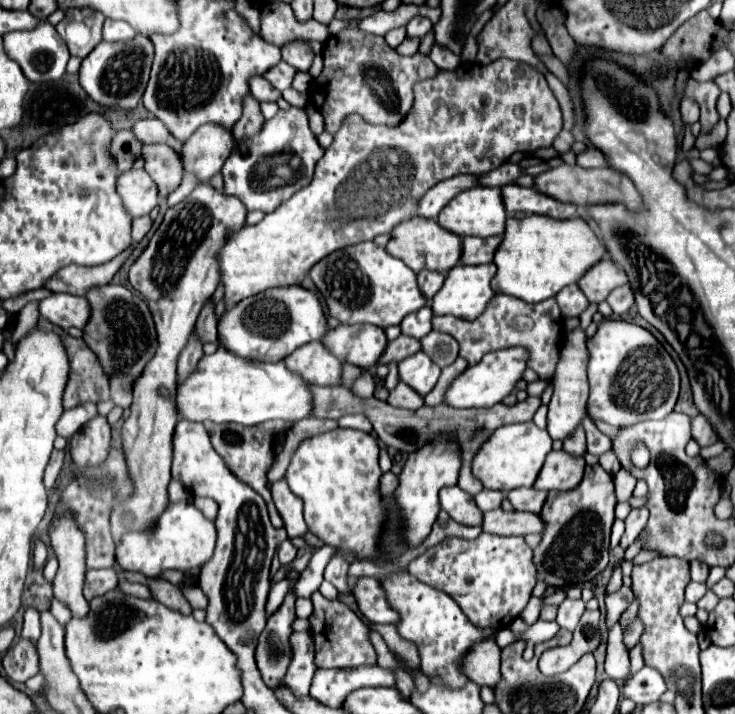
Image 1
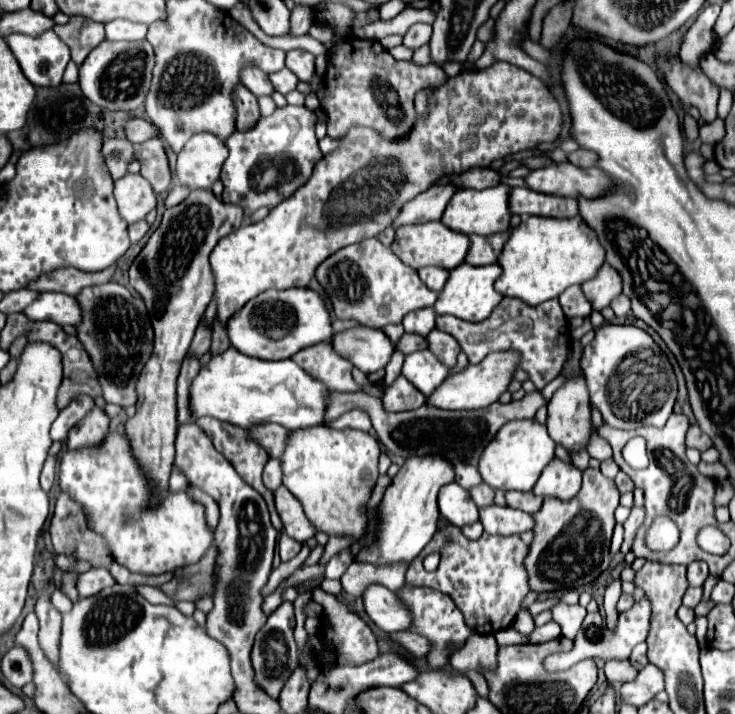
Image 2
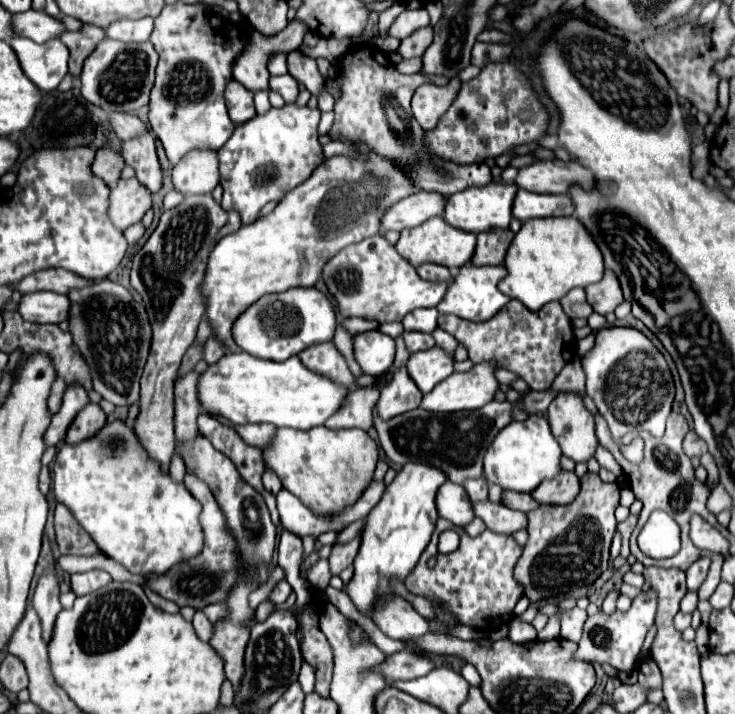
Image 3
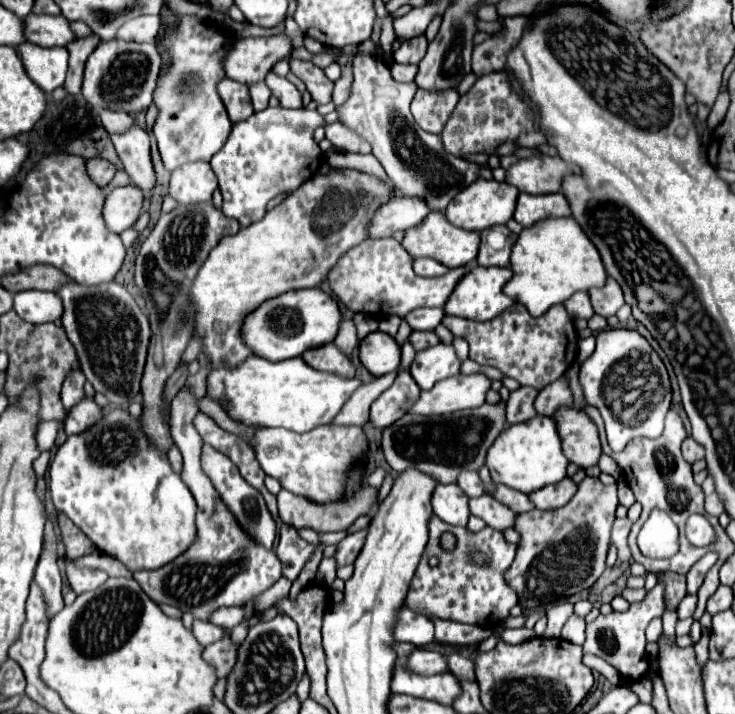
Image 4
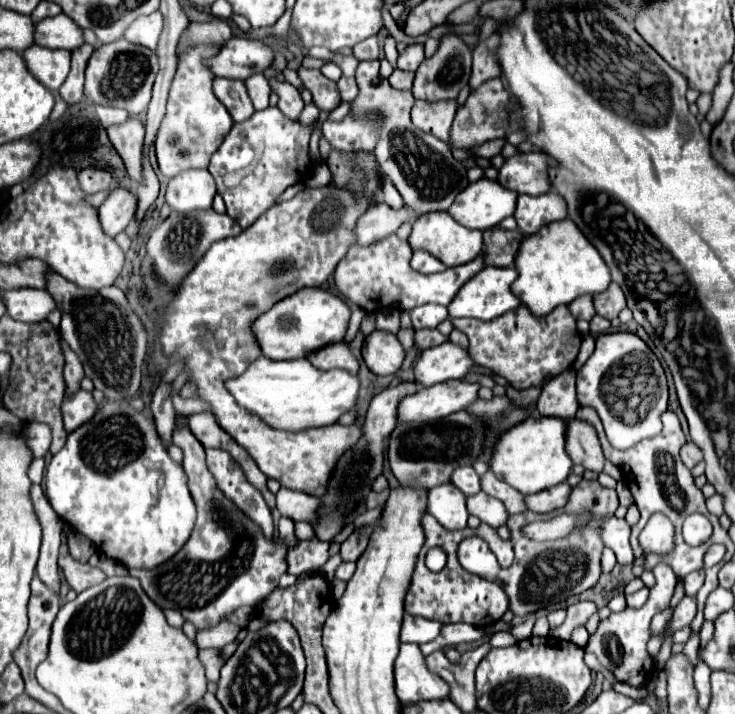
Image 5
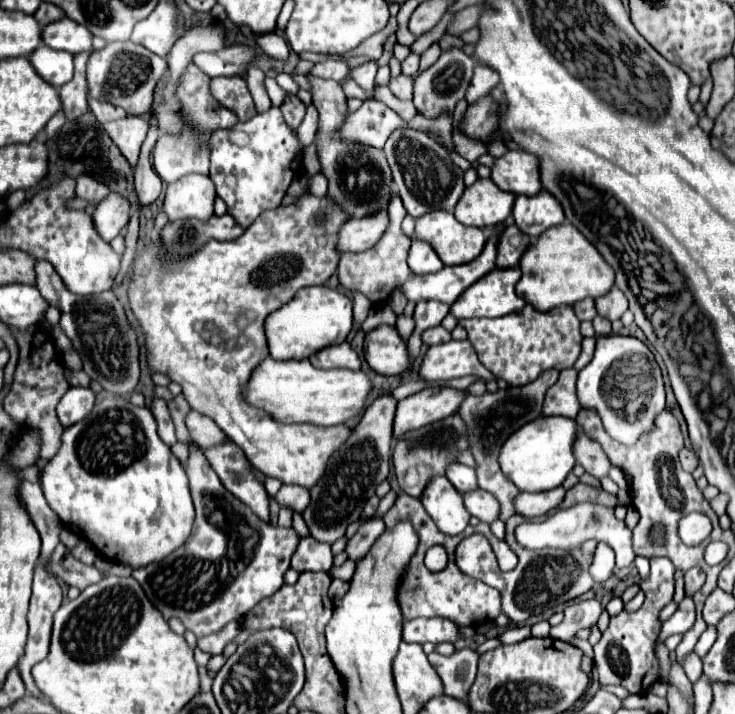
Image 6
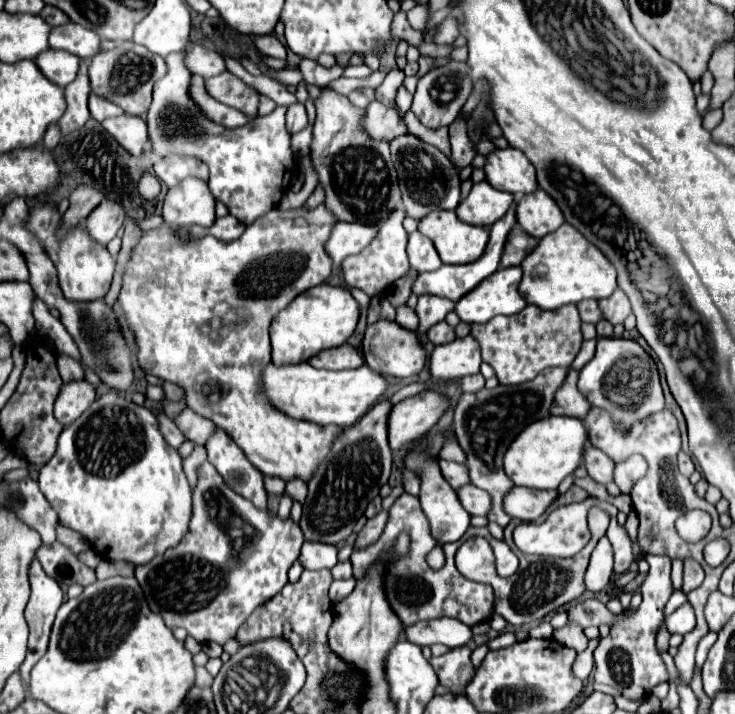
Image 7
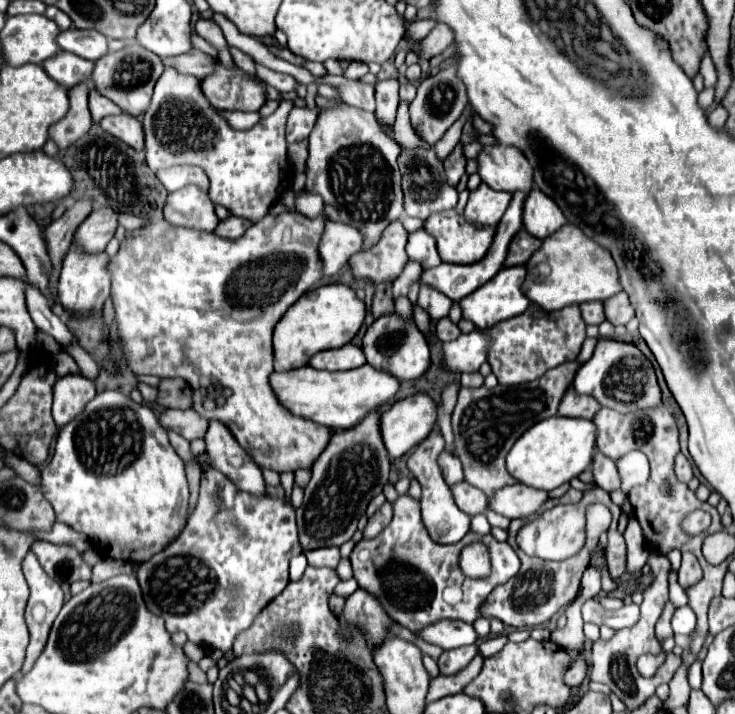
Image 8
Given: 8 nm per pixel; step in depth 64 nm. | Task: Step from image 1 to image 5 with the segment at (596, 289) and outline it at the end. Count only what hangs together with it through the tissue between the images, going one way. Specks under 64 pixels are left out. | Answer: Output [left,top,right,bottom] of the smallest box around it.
[594,282,626,320]

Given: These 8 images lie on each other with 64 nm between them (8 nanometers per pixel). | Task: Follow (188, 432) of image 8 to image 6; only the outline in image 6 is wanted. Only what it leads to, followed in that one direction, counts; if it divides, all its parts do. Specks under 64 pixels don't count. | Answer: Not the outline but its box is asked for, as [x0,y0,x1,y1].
[186,410,224,450]

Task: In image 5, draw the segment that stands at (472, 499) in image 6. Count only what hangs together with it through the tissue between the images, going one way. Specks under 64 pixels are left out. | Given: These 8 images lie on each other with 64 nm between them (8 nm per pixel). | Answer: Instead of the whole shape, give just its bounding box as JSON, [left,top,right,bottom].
[466,492,508,528]

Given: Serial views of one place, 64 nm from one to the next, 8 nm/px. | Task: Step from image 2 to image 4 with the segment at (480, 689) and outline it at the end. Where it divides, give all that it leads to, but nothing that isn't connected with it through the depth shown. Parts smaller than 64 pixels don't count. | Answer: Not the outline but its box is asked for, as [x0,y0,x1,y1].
[448,652,474,680]

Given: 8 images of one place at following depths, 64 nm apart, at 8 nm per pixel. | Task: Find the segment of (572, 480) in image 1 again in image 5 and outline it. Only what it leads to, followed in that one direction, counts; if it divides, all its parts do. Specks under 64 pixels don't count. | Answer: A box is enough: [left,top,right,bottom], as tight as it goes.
[524,482,572,514]

